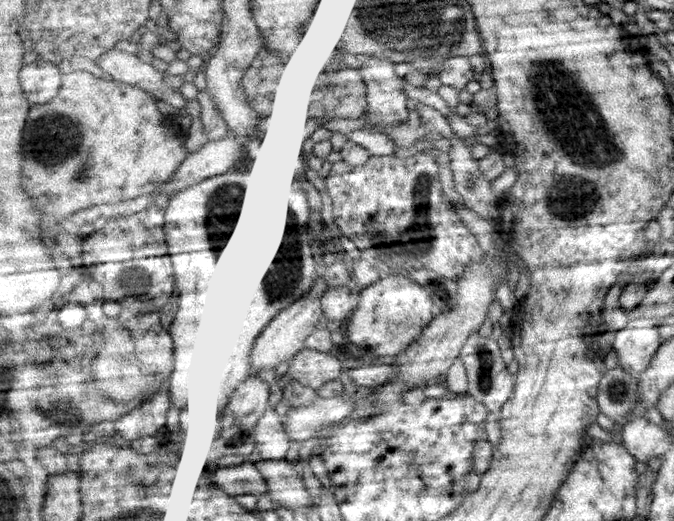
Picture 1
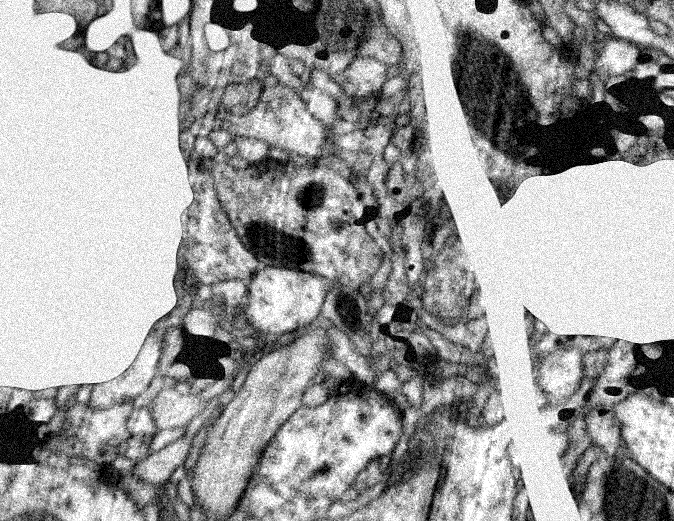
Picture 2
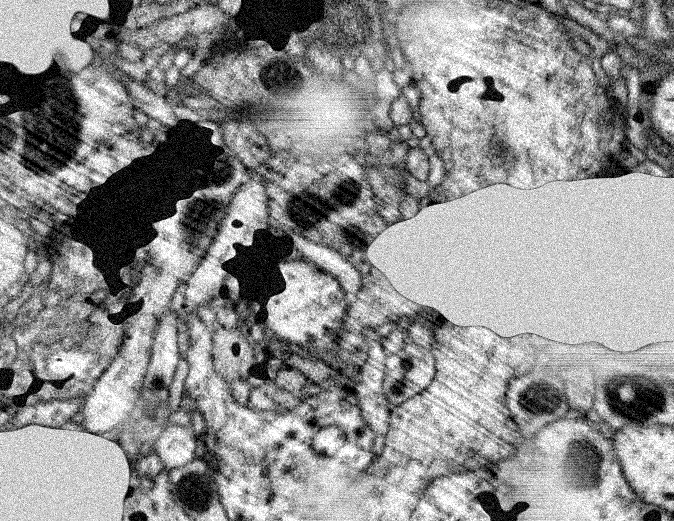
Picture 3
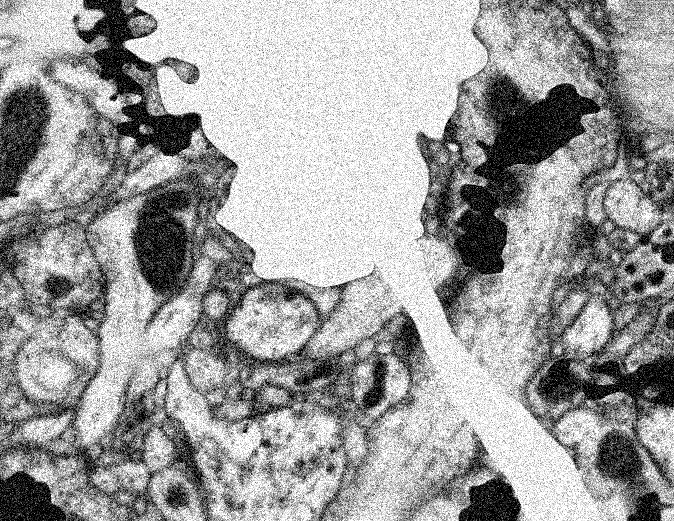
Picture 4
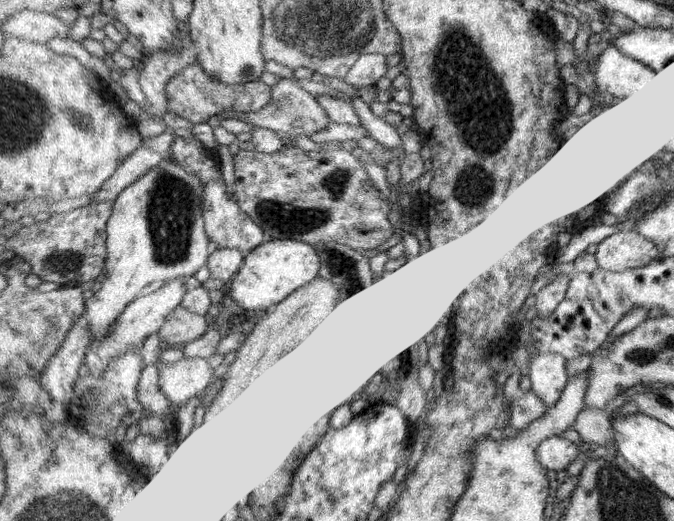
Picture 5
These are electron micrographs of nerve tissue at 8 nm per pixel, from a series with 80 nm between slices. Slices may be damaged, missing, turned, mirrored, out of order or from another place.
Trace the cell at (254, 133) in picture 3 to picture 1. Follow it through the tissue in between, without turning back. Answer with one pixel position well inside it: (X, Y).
(241, 40)

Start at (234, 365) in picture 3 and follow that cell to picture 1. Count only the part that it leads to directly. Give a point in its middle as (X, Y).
(313, 369)

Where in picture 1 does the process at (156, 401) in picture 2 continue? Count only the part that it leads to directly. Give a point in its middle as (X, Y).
(303, 423)

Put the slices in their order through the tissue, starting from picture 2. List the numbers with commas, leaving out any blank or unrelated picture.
2, 5, 1, 4, 3

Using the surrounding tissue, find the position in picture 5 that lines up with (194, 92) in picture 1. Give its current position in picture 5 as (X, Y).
(138, 80)

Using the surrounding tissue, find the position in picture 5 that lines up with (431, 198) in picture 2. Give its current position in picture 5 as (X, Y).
(449, 184)

